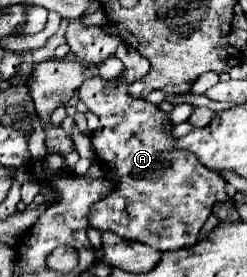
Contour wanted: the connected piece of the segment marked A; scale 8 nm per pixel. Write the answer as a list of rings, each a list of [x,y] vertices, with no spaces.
[[[119,45],[115,53],[125,69],[119,77],[103,81],[85,81],[79,87],[79,99],[99,117],[99,127],[91,133],[91,145],[97,159],[107,169],[113,189],[107,197],[91,205],[89,225],[109,229],[123,239],[139,241],[157,251],[175,251],[195,245],[205,219],[215,201],[225,201],[225,179],[203,167],[187,149],[177,149],[169,113],[161,107],[129,95],[129,85],[143,77],[143,57],[129,45]]]

